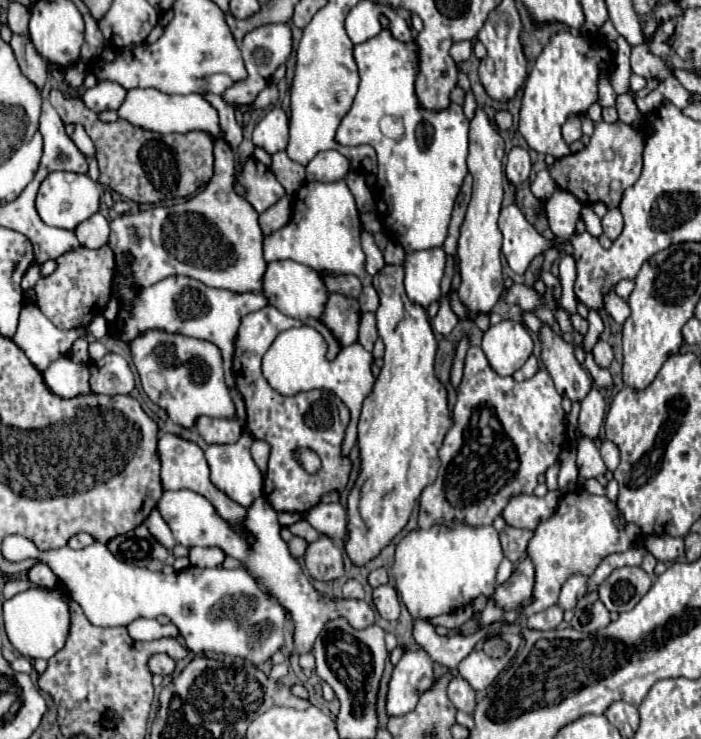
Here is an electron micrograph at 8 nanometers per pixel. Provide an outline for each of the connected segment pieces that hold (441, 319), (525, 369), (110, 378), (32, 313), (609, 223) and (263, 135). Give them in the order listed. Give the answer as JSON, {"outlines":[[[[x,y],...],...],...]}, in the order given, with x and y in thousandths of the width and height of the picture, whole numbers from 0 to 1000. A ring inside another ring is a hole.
{"outlines":[[[[629,402],[626,413],[629,413],[629,418],[626,418],[623,429],[615,432],[615,442],[618,442],[621,451],[626,451],[626,453],[641,453],[641,451],[646,448],[646,442],[655,437],[655,432],[652,432],[652,426],[643,421],[638,402]]],[[[757,480],[752,488],[749,488],[749,494],[738,502],[738,505],[732,505],[732,513],[735,516],[746,516],[746,513],[757,513],[763,505],[769,502],[769,494],[766,494],[766,486]]],[[[153,478],[144,488],[130,491],[133,532],[144,535],[184,535],[193,524],[190,505],[173,480]]],[[[39,410],[30,421],[27,445],[19,461],[33,472],[33,478],[53,497],[53,502],[64,505],[78,486],[96,483],[104,464],[121,453],[121,445],[90,448],[78,442],[50,410]]],[[[880,280],[869,283],[866,291],[857,296],[857,304],[860,304],[860,315],[863,315],[872,326],[880,323],[883,315],[886,315],[886,310],[889,310],[889,294],[886,294],[883,283],[880,283]]],[[[389,145],[364,172],[361,194],[375,199],[381,207],[404,204],[409,196],[412,175],[409,175],[409,156],[401,145]]]]}

